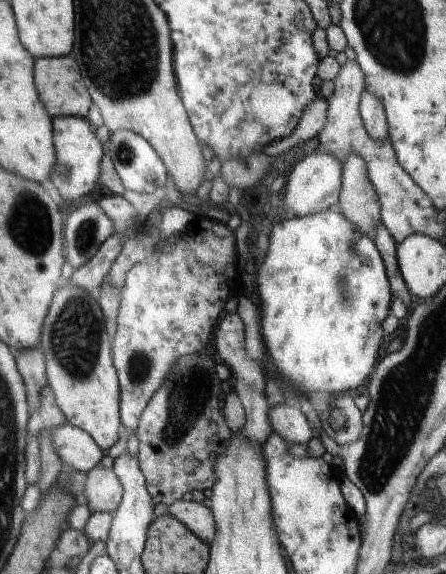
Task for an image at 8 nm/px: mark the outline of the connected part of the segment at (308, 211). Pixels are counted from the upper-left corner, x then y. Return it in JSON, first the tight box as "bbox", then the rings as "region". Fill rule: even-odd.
{"bbox":[282,151,342,217],"region":[[[312,151],[308,153],[302,161],[296,164],[289,176],[289,181],[284,189],[282,189],[282,197],[284,203],[288,206],[288,213],[292,217],[306,217],[314,215],[314,213],[324,213],[326,209],[330,211],[340,210],[340,191],[342,191],[342,167],[341,161],[338,161],[333,155],[326,155],[320,151]]]}

